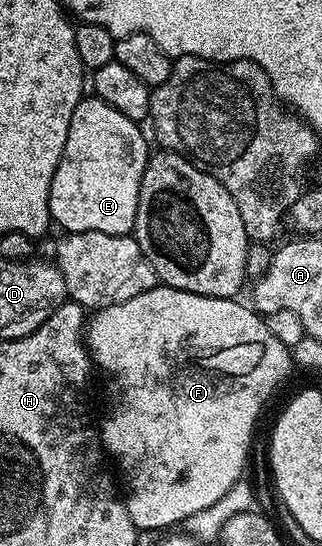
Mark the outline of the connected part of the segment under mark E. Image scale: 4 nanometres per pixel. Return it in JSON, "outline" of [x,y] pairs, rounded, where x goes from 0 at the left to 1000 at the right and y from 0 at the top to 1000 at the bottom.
{"outline":[[[295,178],[252,179],[248,190],[230,200],[230,214],[217,214],[217,244],[205,244],[205,273],[193,273],[193,295],[180,295],[180,310],[168,310],[168,332],[155,332],[155,390],[165,410],[199,427],[267,427],[270,423],[301,423],[304,427],[342,427],[345,430],[410,430],[422,414],[422,392],[429,390],[429,353],[435,352],[435,333],[441,317],[460,300],[466,271],[447,256],[438,227],[404,222],[404,214],[379,214],[366,200],[342,200],[329,185]]]}

